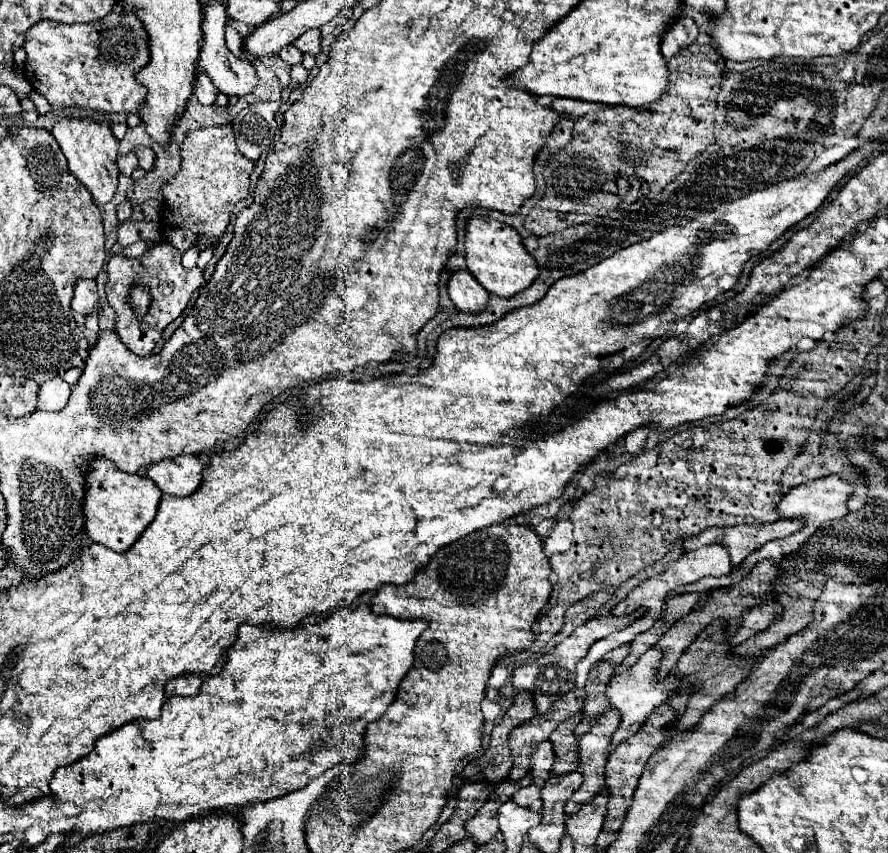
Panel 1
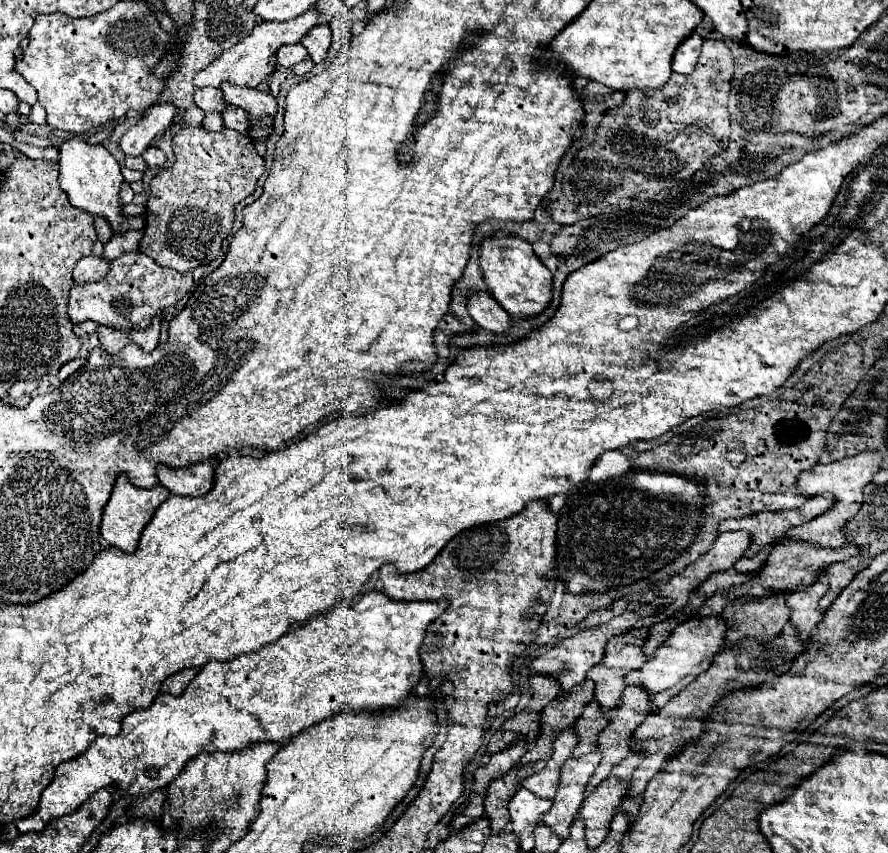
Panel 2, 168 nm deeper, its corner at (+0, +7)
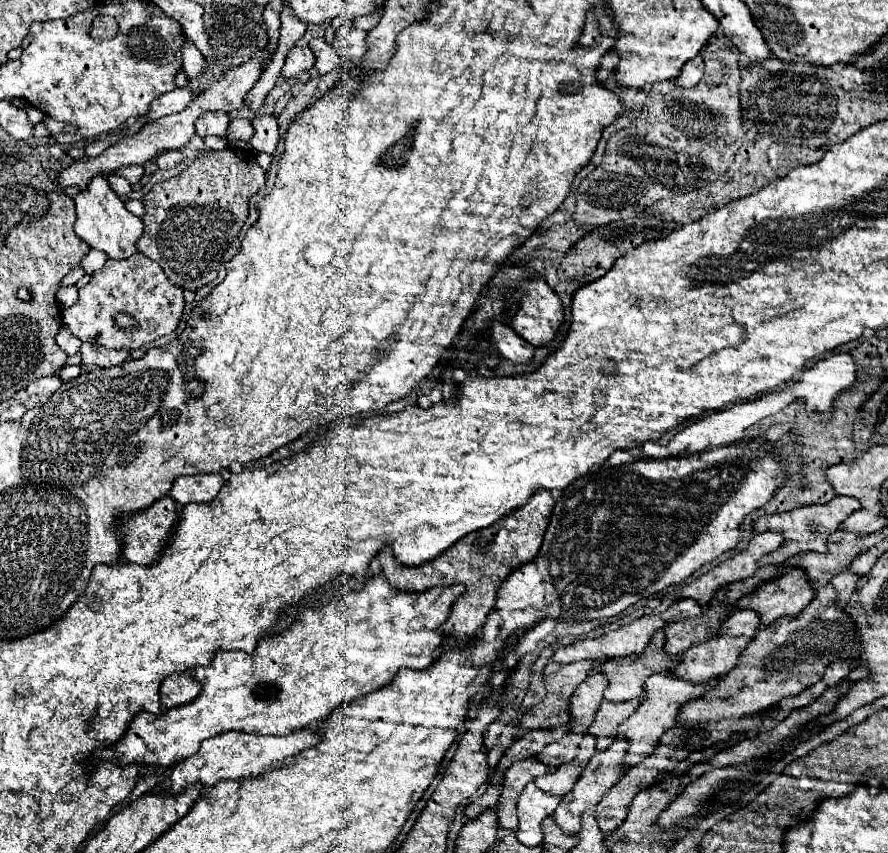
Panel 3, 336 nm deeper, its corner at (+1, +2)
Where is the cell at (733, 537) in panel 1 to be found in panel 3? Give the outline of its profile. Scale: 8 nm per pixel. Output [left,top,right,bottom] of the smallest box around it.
[753,495,859,567]

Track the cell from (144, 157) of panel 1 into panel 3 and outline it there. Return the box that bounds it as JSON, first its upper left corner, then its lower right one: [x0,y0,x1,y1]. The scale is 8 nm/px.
[157,151,183,169]

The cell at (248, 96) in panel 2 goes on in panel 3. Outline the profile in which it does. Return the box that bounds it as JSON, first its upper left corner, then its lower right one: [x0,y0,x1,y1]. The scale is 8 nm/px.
[249,113,279,153]

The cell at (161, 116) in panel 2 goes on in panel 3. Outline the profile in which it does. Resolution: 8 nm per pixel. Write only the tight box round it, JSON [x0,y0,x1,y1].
[145,89,197,123]

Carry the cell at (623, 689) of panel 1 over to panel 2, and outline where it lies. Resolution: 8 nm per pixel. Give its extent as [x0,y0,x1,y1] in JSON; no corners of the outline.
[626,616,726,708]

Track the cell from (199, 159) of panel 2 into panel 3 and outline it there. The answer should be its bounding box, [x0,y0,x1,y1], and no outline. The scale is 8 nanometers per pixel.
[137,147,265,289]

